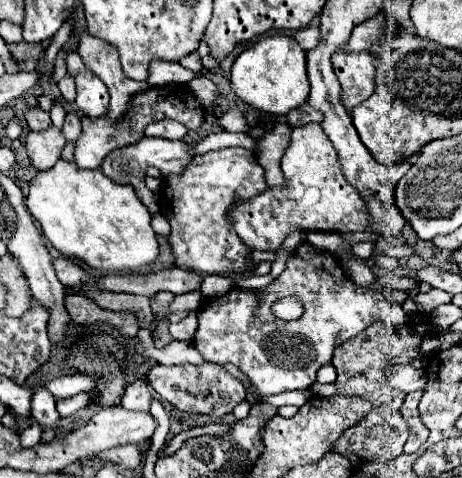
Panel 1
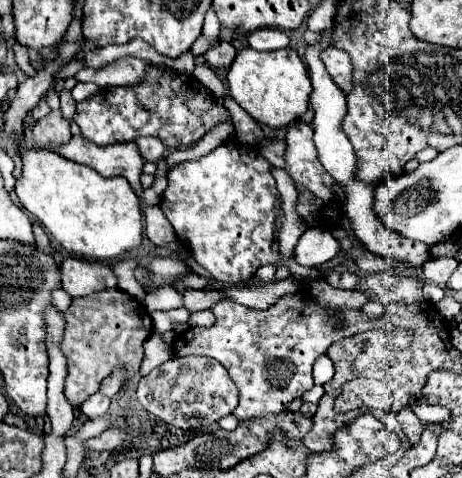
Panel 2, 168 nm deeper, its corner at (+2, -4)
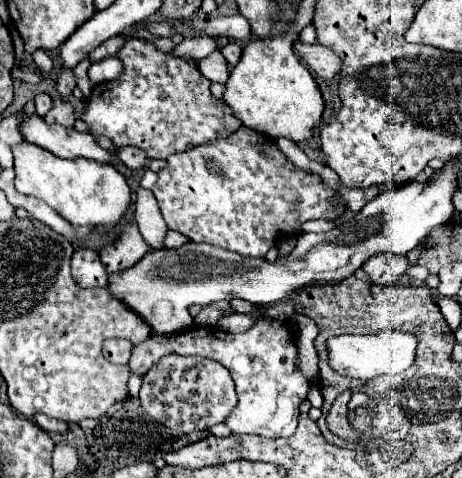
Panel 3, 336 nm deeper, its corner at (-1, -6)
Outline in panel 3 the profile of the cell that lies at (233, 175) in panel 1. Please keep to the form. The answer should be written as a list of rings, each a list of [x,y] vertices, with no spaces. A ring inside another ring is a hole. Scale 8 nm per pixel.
[[[242,126],[228,138],[220,138],[216,142],[172,154],[166,162],[168,164],[158,172],[158,182],[152,192],[158,200],[168,228],[188,236],[192,242],[204,242],[224,250],[232,250],[240,256],[264,258],[282,234],[286,236],[290,232],[298,232],[302,222],[314,218],[336,220],[344,212],[344,208],[332,204],[334,192],[328,184],[324,184],[318,176],[306,174],[296,168],[278,150],[272,138],[258,134],[256,130],[250,130],[246,126]]]

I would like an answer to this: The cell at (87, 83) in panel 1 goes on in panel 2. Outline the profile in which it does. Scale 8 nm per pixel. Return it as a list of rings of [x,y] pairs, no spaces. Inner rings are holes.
[[[79,82],[79,84],[71,90],[71,94],[73,94],[75,102],[81,102],[81,100],[93,96],[97,90],[99,90],[99,86],[95,86],[95,84],[83,84],[83,82]]]

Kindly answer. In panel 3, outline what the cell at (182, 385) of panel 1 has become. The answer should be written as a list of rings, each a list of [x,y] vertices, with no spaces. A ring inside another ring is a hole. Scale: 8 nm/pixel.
[[[168,356],[156,362],[144,376],[140,388],[142,408],[174,434],[190,434],[194,428],[208,430],[224,422],[236,408],[236,392],[230,372],[216,360],[202,356]]]

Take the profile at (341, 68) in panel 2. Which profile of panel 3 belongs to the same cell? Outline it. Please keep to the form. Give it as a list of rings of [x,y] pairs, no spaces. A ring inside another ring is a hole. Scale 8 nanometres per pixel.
[[[298,42],[294,46],[298,50],[298,56],[322,78],[322,80],[334,80],[342,70],[342,60],[332,52],[330,48],[322,44],[302,44]]]

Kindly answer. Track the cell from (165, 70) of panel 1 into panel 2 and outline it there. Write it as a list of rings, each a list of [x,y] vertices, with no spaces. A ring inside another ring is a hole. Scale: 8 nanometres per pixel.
[[[129,58],[129,60],[117,60],[117,64],[109,64],[109,68],[83,68],[75,74],[79,82],[93,82],[101,88],[107,86],[135,86],[143,80],[143,72],[149,66],[145,60]]]

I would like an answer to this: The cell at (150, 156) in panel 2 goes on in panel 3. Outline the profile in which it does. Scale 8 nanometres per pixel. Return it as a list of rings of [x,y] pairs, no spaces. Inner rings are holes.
[[[126,146],[126,148],[120,148],[120,160],[128,166],[128,168],[144,168],[146,162],[148,162],[148,156],[142,148],[138,146]]]

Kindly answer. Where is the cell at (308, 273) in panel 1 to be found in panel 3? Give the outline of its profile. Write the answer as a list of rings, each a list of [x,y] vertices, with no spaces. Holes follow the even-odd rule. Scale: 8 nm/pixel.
[[[258,318],[244,334],[228,334],[220,328],[194,326],[184,334],[158,336],[154,334],[148,342],[142,342],[132,350],[130,368],[134,374],[146,374],[152,364],[168,354],[180,356],[204,356],[220,362],[232,374],[238,394],[238,406],[228,416],[226,424],[234,434],[260,434],[260,436],[292,436],[298,426],[298,406],[306,400],[310,380],[298,368],[298,342],[290,322],[280,318]]]

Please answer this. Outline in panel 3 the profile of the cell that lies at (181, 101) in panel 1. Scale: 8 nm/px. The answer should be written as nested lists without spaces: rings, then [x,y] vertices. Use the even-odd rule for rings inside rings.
[[[140,38],[128,40],[118,52],[118,58],[124,64],[124,74],[114,82],[96,84],[80,116],[90,126],[92,134],[110,138],[116,148],[120,148],[122,140],[122,146],[140,146],[142,150],[146,150],[148,158],[166,160],[170,154],[192,150],[194,146],[212,142],[216,138],[232,136],[232,132],[236,132],[242,126],[242,122],[236,120],[234,112],[224,102],[212,98],[210,80],[206,80],[200,74],[196,62],[186,58],[172,58],[170,54],[156,50],[148,40]]]

